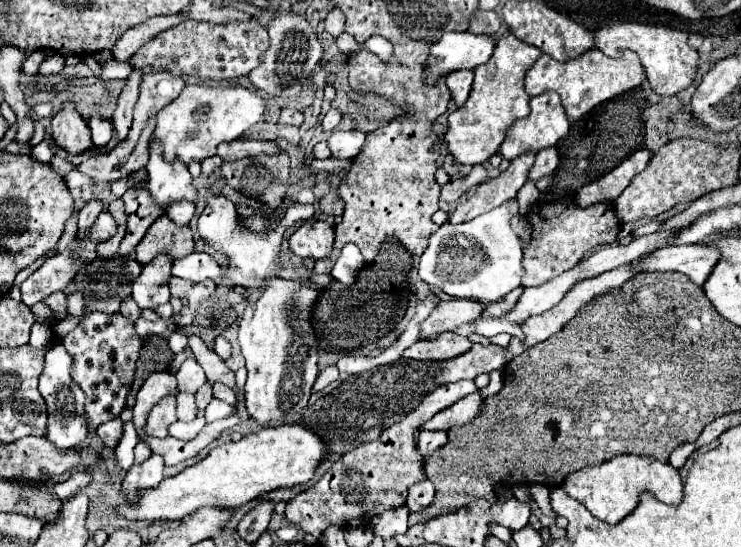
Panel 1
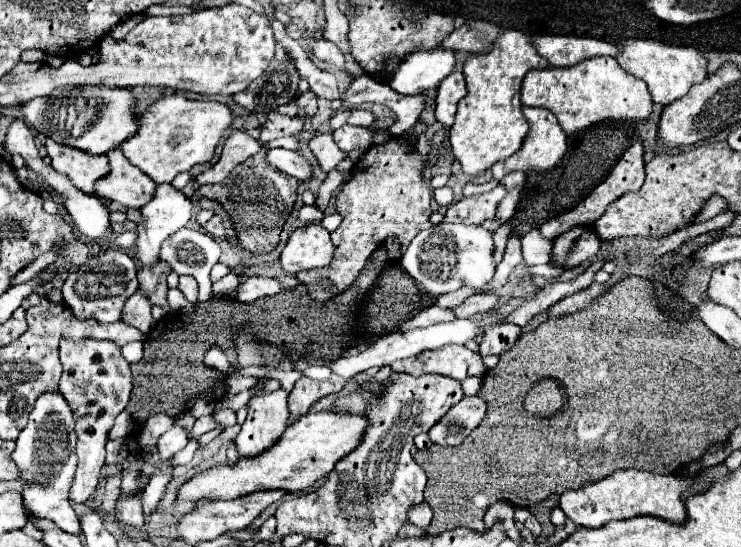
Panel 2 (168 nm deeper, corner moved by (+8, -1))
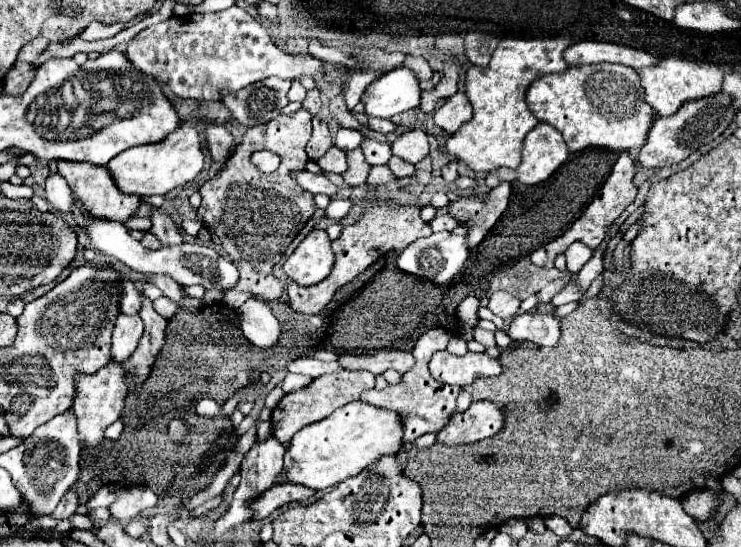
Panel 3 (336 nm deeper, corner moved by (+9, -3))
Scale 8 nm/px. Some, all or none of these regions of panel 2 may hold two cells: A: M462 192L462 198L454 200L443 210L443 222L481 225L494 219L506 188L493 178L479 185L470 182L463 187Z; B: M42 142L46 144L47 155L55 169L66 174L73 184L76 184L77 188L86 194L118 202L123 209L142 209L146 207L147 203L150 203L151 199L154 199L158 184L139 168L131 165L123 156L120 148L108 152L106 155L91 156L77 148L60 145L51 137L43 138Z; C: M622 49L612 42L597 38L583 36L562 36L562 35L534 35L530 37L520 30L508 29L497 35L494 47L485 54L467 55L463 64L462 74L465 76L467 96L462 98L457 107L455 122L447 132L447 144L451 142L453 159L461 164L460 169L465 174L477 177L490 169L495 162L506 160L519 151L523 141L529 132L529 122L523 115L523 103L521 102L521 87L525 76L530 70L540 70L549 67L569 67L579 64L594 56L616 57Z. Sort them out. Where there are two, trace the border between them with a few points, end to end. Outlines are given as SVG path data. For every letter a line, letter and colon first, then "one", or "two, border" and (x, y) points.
A: two, border (499, 183), (483, 193), (463, 197)
B: two, border (106, 154), (110, 170), (107, 175), (100, 178), (94, 184), (98, 195)
C: two, border (532, 37), (531, 40), (536, 50), (550, 66)

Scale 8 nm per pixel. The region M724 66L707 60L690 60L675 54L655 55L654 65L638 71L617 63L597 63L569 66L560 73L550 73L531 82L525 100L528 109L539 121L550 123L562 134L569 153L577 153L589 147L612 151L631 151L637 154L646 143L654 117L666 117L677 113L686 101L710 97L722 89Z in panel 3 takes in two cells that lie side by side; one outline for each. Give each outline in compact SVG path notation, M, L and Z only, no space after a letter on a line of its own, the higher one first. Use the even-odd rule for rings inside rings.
M675 54L655 55L654 65L637 71L648 105L654 109L657 117L666 117L677 113L686 101L710 97L722 89L725 73L724 66L707 60L690 60Z
M597 63L569 66L560 73L550 73L531 82L525 100L528 109L539 121L550 123L562 134L569 153L577 153L589 147L612 151L631 151L637 154L646 143L652 121L656 117L654 109L645 99L637 70L617 63Z

